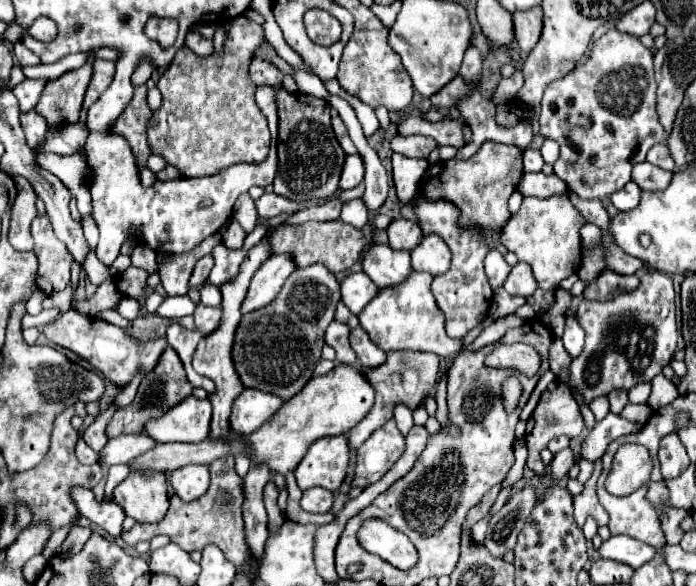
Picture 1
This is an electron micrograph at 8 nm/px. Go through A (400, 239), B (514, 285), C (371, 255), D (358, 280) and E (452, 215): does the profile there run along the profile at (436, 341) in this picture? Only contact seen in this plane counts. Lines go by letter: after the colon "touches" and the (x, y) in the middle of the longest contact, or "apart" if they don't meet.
A: apart
B: apart
C: touches (398, 283)
D: touches (369, 302)
E: touches (441, 313)

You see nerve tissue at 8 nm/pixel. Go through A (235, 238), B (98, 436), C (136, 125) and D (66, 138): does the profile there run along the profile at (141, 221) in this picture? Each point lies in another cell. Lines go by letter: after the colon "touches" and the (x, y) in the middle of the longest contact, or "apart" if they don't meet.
A: touches (225, 224)
B: apart
C: touches (129, 147)
D: touches (85, 140)

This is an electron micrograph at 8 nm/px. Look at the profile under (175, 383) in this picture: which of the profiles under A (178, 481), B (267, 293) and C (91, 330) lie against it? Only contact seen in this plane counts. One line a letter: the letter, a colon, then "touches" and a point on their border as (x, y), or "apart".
A: apart
B: apart
C: touches (157, 362)

